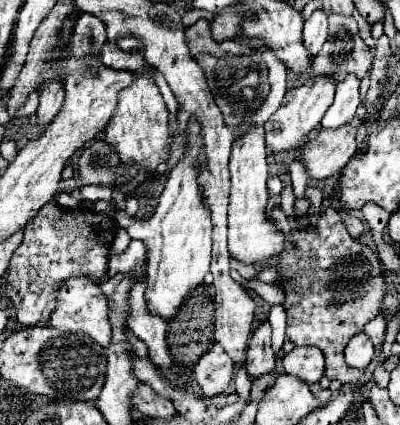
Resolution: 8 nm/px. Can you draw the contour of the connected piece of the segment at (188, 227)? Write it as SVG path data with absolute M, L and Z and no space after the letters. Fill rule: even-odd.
M189 120L187 138L189 138L187 152L167 176L155 214L151 218L140 219L127 216L123 210L115 210L117 224L125 228L131 238L143 240L149 250L145 300L149 312L161 316L163 320L171 320L177 314L189 292L203 282L211 262L211 216L207 206L203 204L201 188L197 184L199 174L197 162L203 160L203 150L201 150L201 128L195 120Z

